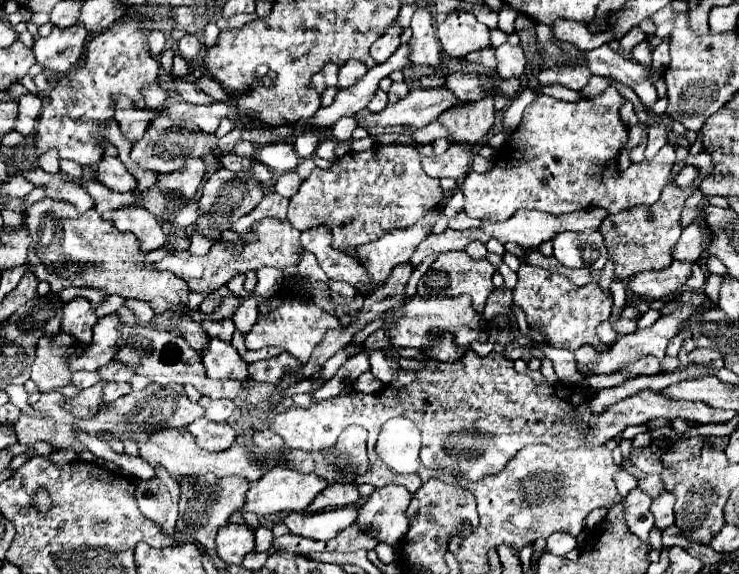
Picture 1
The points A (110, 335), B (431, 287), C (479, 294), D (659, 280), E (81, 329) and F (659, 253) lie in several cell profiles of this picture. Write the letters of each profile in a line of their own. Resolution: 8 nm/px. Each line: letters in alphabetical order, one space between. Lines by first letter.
A
B C
D
E
F

